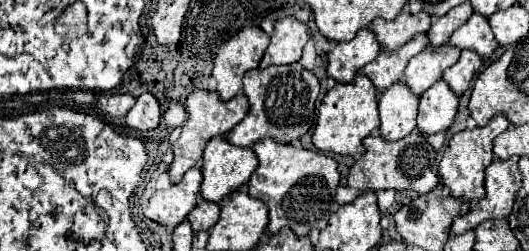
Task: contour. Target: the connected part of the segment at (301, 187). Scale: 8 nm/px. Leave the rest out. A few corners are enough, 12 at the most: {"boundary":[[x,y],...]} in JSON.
{"boundary":[[259,139],[249,195],[269,233],[323,229],[337,209],[337,161]]}

